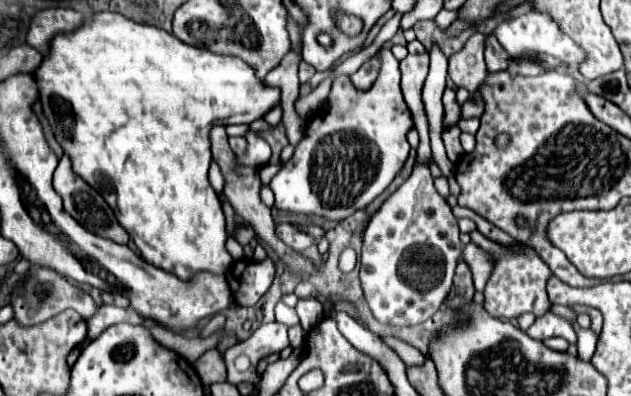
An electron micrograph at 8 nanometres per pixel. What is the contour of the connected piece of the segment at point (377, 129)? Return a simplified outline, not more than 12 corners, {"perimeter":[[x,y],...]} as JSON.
{"perimeter":[[398,60],[332,78],[268,184],[276,208],[344,220],[390,186],[414,120]]}

